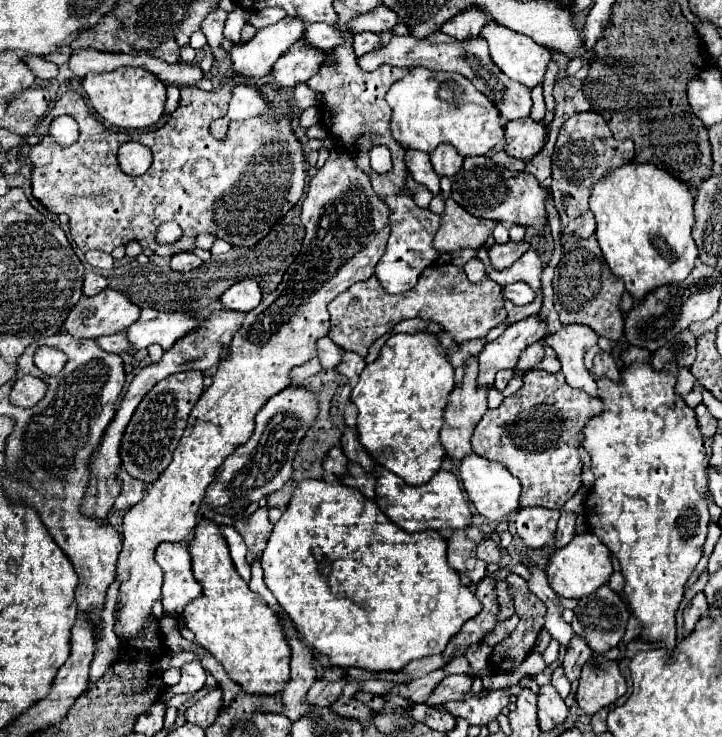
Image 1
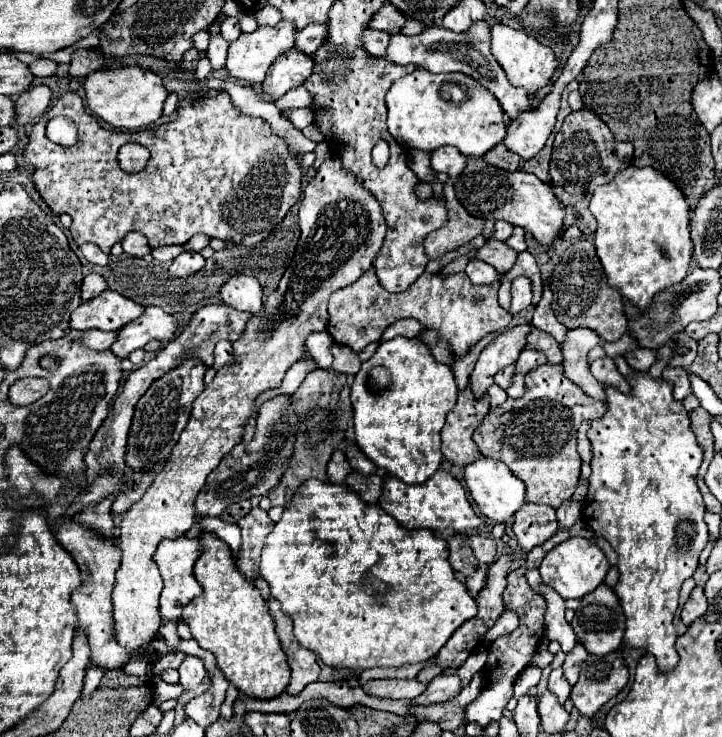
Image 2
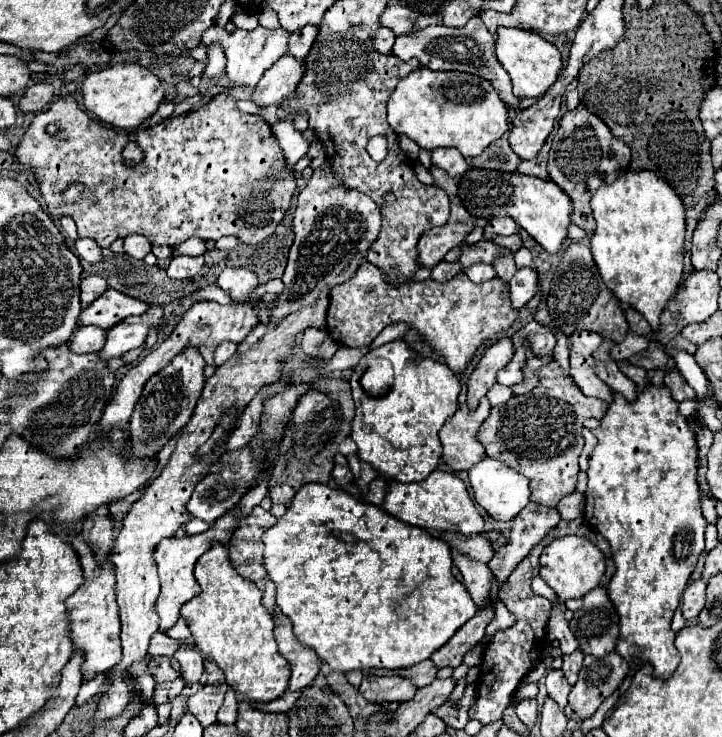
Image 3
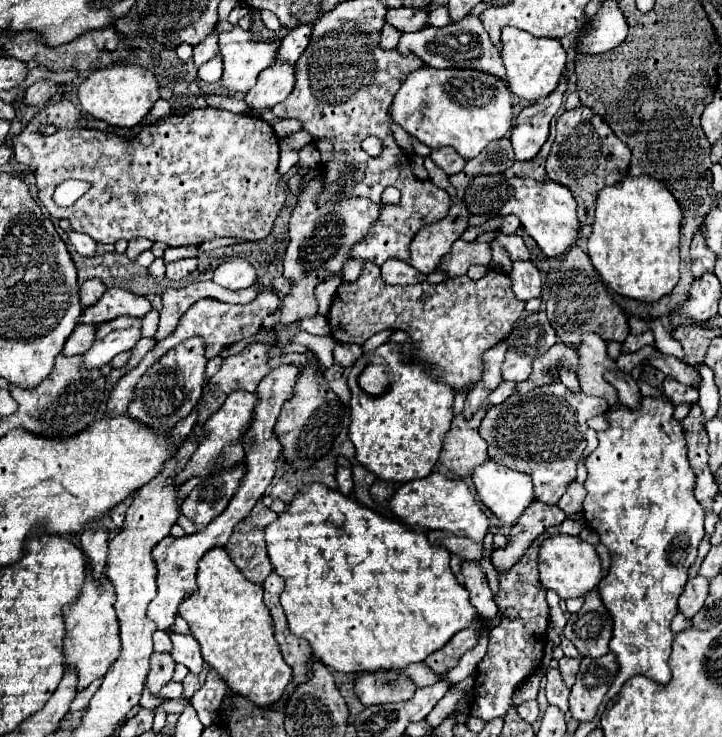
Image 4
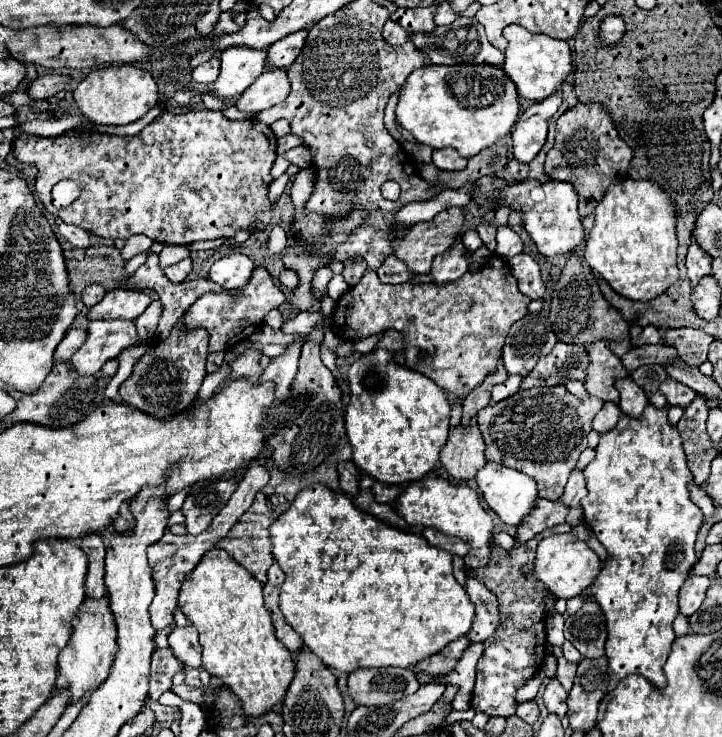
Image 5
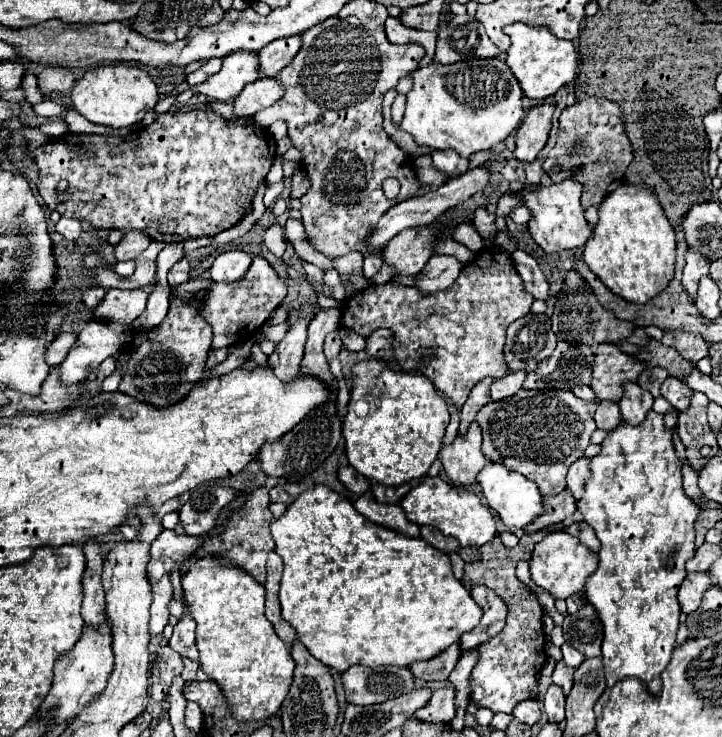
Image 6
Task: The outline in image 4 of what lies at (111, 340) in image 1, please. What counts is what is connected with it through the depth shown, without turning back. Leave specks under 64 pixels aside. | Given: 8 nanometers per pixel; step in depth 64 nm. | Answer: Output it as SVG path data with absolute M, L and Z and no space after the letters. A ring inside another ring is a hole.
M78 324L74 328L74 332L68 336L64 348L62 348L62 354L66 356L74 356L74 354L80 354L80 352L86 352L86 348L90 348L94 340L94 326L86 326L86 324Z

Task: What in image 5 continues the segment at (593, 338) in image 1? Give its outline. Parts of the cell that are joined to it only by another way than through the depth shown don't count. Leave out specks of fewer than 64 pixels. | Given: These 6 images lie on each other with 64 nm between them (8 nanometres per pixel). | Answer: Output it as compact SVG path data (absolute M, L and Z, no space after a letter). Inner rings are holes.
M596 342L586 346L588 356L590 356L590 366L588 366L588 378L584 382L586 390L600 398L600 400L610 400L610 402L618 402L620 394L614 386L616 378L628 378L630 372L624 368L622 360L610 350L608 342Z

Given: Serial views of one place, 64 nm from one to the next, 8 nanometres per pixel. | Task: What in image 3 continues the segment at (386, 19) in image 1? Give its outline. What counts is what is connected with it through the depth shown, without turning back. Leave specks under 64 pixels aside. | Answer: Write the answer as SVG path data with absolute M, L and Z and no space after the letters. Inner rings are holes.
M390 4L382 16L380 16L380 24L390 28L396 36L400 34L410 34L414 30L414 24L418 20L418 12L412 12L406 4Z

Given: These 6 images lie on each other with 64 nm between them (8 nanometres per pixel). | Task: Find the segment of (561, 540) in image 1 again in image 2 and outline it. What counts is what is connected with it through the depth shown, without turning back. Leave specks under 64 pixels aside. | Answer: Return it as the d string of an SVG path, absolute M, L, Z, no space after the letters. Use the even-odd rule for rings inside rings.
M566 500L566 504L558 508L558 524L562 528L570 528L576 520L580 520L580 510L582 510L582 502Z

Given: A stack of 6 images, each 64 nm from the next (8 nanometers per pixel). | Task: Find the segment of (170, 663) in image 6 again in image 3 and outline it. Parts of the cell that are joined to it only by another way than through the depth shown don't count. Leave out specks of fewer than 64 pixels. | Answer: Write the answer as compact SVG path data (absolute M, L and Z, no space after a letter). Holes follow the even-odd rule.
M152 656L150 662L148 662L148 670L150 670L150 674L152 674L156 684L172 682L172 680L178 678L174 668L170 666L170 658L168 656Z

